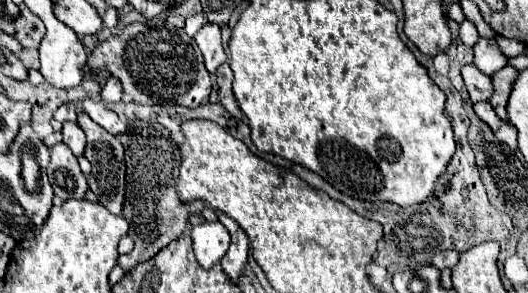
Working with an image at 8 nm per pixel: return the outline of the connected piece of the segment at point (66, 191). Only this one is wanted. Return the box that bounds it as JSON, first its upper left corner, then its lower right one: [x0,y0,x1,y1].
[49,143,87,201]

